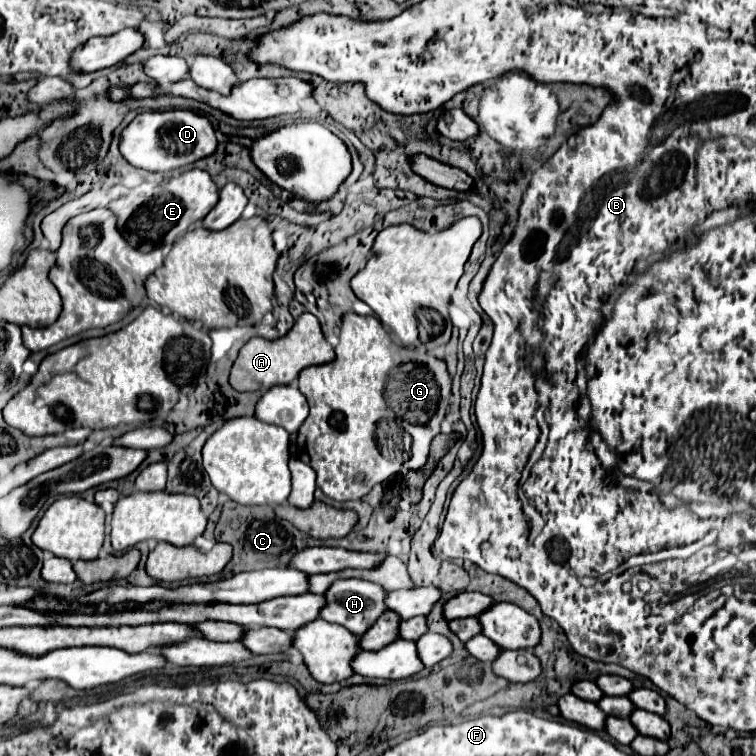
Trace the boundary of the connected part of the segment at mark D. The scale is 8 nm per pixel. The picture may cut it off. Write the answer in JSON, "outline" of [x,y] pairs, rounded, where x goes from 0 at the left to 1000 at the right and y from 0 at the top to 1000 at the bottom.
{"outline":[[[222,146],[222,148],[188,148],[183,151],[159,180],[161,209],[196,228],[222,228],[257,217],[265,209],[278,206],[288,193],[286,177],[275,156],[251,146]]]}

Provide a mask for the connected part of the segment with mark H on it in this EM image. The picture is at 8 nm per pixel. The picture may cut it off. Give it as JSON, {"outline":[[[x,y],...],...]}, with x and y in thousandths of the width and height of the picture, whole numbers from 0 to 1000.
{"outline":[[[476,765],[444,767],[429,783],[431,802],[423,804],[423,817],[437,825],[450,825],[450,828],[460,831],[468,841],[479,841],[479,836],[484,836],[484,831],[489,831],[489,825],[495,825],[495,820],[511,807],[511,802],[505,799],[508,788],[511,788],[511,783],[500,772],[492,772],[492,770],[484,770]]]}

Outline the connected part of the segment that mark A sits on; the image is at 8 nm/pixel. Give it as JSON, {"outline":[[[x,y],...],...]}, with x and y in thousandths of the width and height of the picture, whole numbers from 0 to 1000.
{"outline":[[[405,413],[389,426],[386,437],[368,450],[352,450],[352,447],[328,450],[317,460],[315,474],[307,484],[304,508],[315,519],[339,519],[339,516],[352,519],[365,508],[386,508],[394,500],[397,489],[402,489],[405,484],[431,481],[439,474],[442,474],[442,460],[431,452],[431,447],[423,437],[421,421],[410,413]]]}

